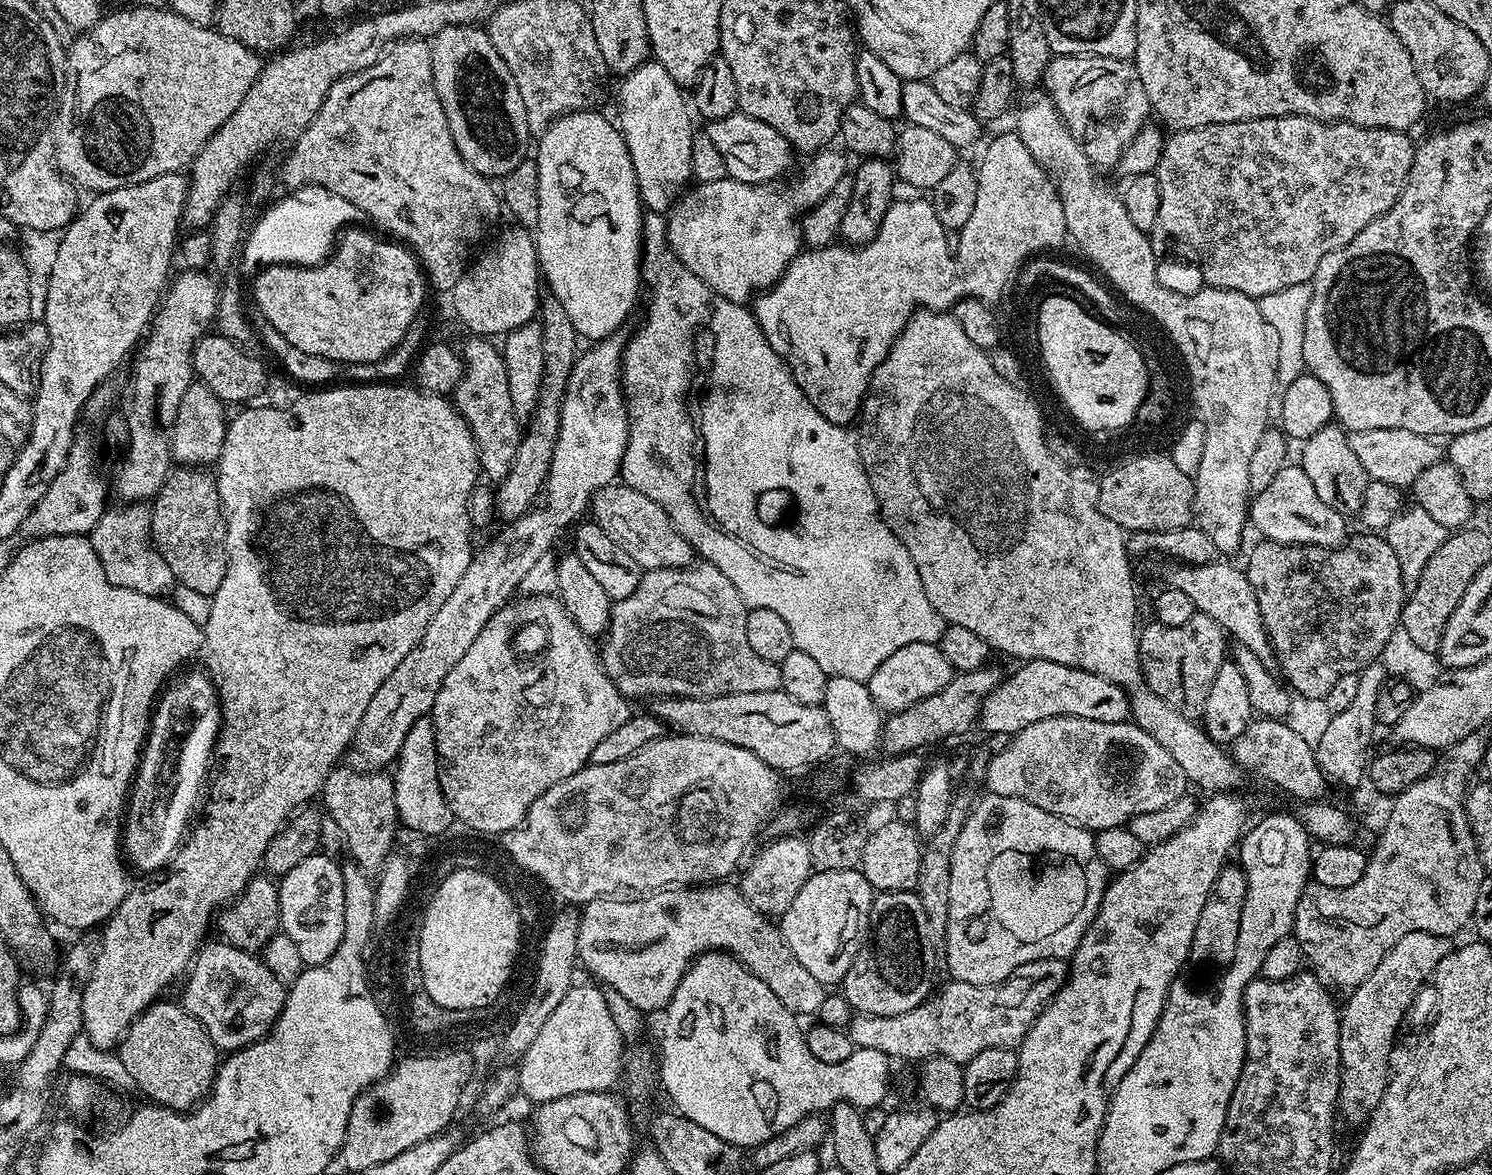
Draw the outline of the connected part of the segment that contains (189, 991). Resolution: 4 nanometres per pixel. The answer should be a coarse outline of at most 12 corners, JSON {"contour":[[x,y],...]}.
{"contour":[[205,943],[182,1006],[231,1054],[276,1026],[289,989],[259,955]]}

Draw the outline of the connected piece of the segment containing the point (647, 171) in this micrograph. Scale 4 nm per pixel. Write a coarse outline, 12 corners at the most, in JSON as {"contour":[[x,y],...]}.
{"contour":[[647,60],[620,88],[618,127],[640,201],[667,213],[692,177],[681,85]]}

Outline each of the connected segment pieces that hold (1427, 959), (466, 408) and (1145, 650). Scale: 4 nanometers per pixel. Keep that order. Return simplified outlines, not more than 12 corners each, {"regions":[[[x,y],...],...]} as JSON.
{"regions":[[[1406,934],[1340,1012],[1343,1119],[1367,1121],[1449,937]],[[491,339],[462,348],[454,393],[480,471],[508,477],[522,435]],[[1201,612],[1139,629],[1140,669],[1158,698],[1203,717],[1230,648]]]}

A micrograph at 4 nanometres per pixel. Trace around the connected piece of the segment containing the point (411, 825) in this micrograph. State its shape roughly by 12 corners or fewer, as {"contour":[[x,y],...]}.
{"contour":[[431,715],[394,764],[399,823],[424,838],[451,829]]}

